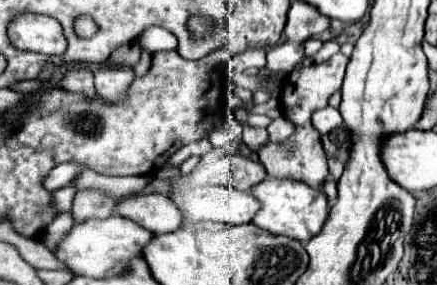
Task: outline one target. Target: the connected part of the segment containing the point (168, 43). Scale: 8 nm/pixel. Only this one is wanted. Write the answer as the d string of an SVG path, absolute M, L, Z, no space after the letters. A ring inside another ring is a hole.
M147 28L147 32L143 32L143 36L139 36L139 46L143 50L155 54L161 50L175 50L177 40L171 32L163 30L163 28Z

